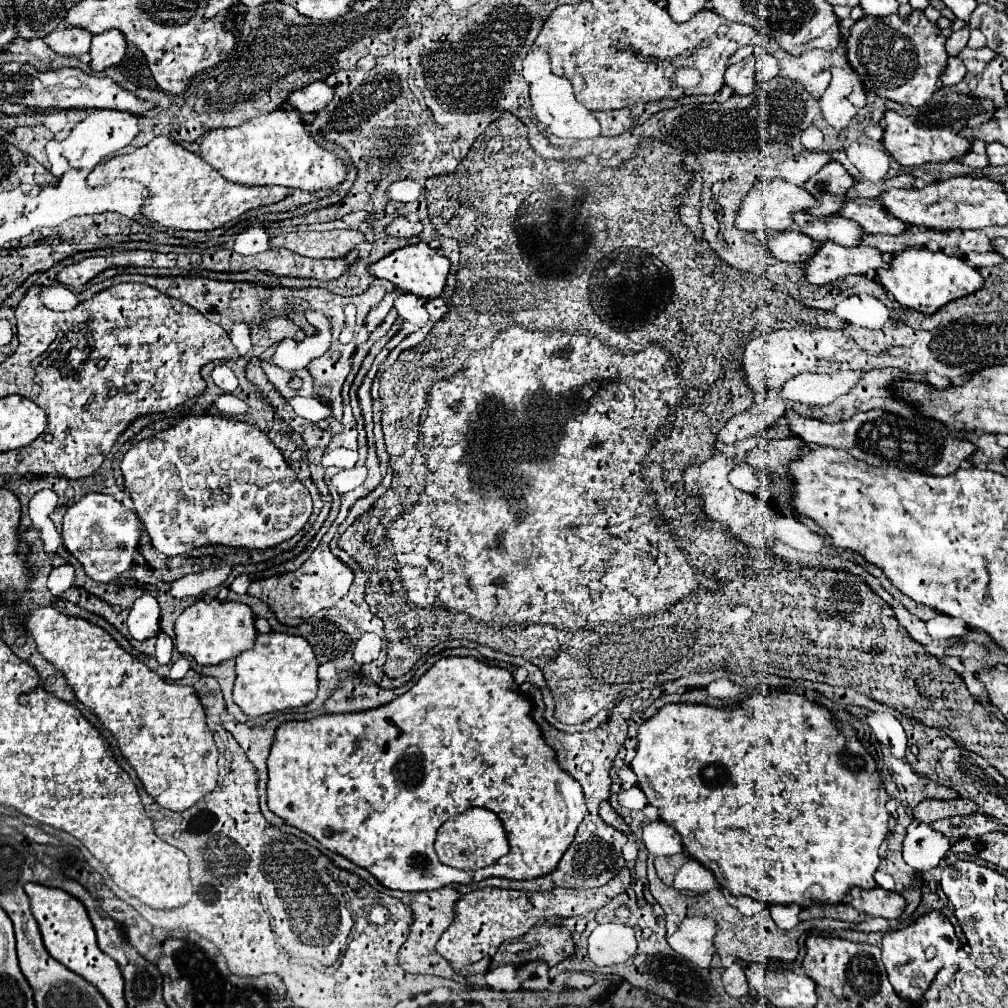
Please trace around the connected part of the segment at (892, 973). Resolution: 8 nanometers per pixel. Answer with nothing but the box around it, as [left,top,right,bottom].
[882,912,961,1002]

